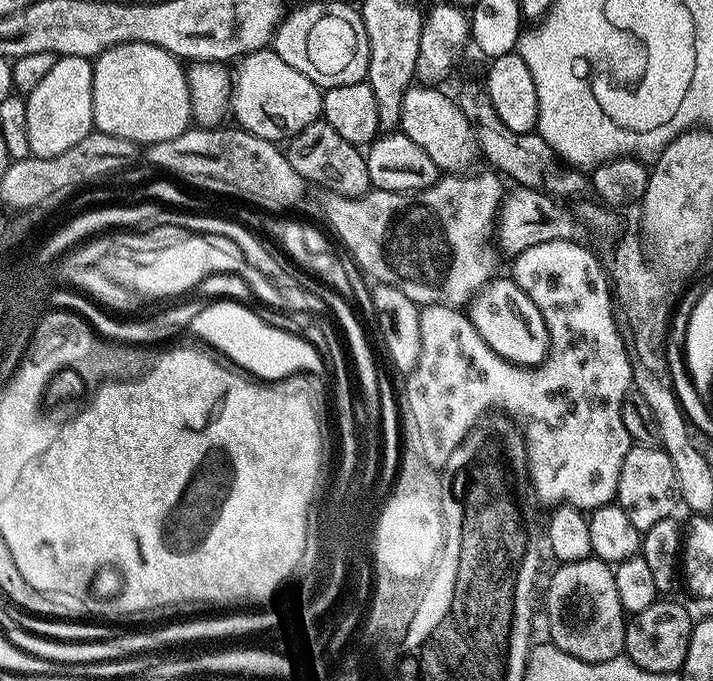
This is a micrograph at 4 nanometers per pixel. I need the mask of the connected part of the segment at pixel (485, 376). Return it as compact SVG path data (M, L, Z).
M561 238L550 242L542 242L538 246L530 246L530 250L522 250L522 254L518 254L511 261L511 279L515 280L516 285L526 293L530 298L530 302L534 302L534 306L538 306L548 331L548 353L539 364L525 366L512 364L509 360L503 360L494 350L490 350L490 346L486 346L486 342L480 337L478 330L474 330L471 320L459 307L450 304L428 303L420 308L420 321L418 322L420 349L418 350L416 365L412 367L411 372L407 373L405 380L408 381L405 384L403 381L402 396L406 401L407 411L408 408L412 411L411 419L418 426L418 434L422 434L422 446L426 450L426 462L430 462L438 470L447 465L450 454L454 454L459 442L462 438L466 438L466 434L469 433L468 424L472 423L472 420L488 404L495 404L499 409L509 410L511 419L521 419L525 422L525 428L528 430L528 447L532 459L532 473L535 477L536 488L539 488L540 496L543 496L544 500L556 500L560 505L568 505L581 510L591 510L601 508L604 504L610 504L615 501L618 478L622 474L622 462L626 458L629 448L633 447L634 444L626 430L626 426L622 426L622 402L624 401L624 395L633 387L632 376L634 377L634 369L632 361L627 357L624 338L620 335L620 329L616 323L614 292L610 287L610 276L604 273L603 266L600 265L599 260L590 249L583 248L582 245L575 244L574 241L568 239Z

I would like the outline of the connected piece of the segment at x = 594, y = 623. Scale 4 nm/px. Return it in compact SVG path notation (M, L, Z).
M587 558L561 563L557 568L548 582L551 643L558 650L587 664L617 659L624 652L626 613L622 602L618 602L613 565L604 560Z

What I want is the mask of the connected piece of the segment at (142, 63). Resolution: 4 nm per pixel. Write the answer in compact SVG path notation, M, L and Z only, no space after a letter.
M115 44L95 57L92 119L99 131L133 140L137 146L166 142L190 128L192 103L181 61L153 44Z

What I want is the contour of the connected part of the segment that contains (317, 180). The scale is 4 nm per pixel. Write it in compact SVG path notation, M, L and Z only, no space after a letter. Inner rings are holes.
M322 118L287 141L286 155L290 166L294 166L294 170L298 170L309 185L316 187L317 184L332 196L355 198L365 196L370 190L372 179L365 153L357 145L346 142L346 138L342 138L342 134L338 134L338 130L334 130L334 126Z

